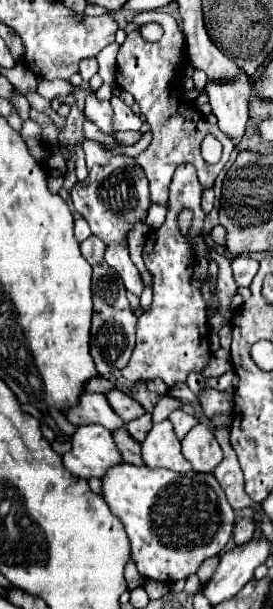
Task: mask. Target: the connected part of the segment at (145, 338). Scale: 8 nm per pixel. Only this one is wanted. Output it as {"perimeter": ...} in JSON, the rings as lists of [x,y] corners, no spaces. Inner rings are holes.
{"perimeter":[[[182,163],[176,167],[172,183],[170,183],[170,207],[164,225],[158,231],[152,231],[144,241],[144,265],[152,275],[154,299],[150,307],[138,317],[136,325],[136,349],[130,359],[130,365],[122,369],[122,375],[136,381],[164,379],[168,387],[176,381],[186,381],[190,371],[202,373],[202,369],[210,361],[210,329],[208,317],[204,311],[202,293],[198,287],[190,285],[192,269],[194,269],[194,249],[184,239],[178,227],[178,215],[182,209],[192,209],[194,219],[188,229],[188,237],[202,235],[204,211],[200,209],[202,187],[196,177],[196,169],[190,163]]]}

